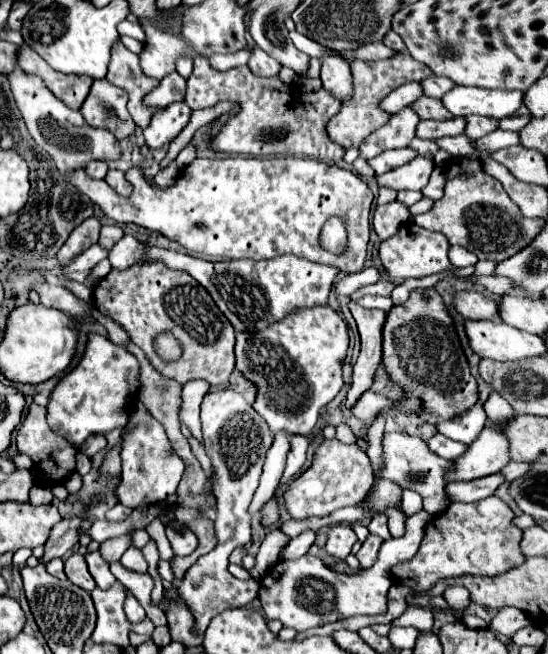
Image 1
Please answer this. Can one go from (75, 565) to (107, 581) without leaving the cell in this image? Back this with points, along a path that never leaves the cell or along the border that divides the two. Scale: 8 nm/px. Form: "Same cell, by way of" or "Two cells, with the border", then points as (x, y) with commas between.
Two cells, with the border (79, 551), (80, 553), (84, 554), (84, 559), (87, 561), (89, 572), (91, 573), (92, 578), (94, 578), (96, 582), (96, 587)

